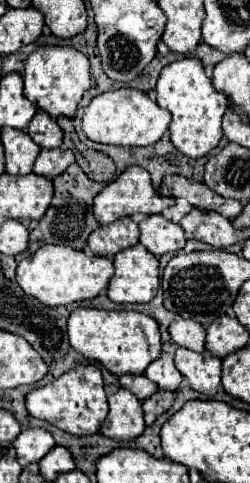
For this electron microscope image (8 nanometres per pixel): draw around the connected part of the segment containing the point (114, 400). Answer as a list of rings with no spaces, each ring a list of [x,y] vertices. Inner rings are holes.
[[[118,388],[118,392],[108,396],[110,412],[104,420],[100,432],[112,440],[132,440],[140,436],[146,428],[142,402],[126,388]]]

